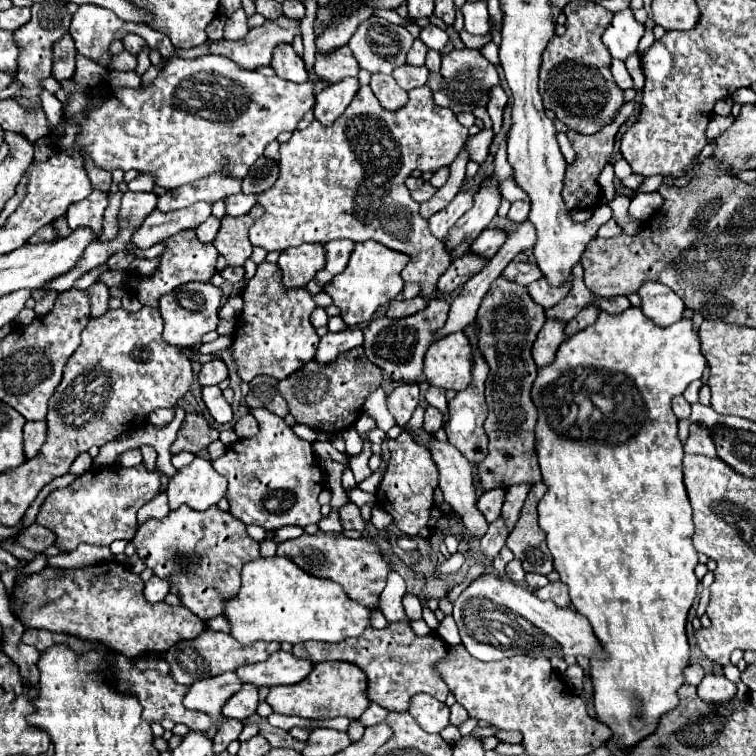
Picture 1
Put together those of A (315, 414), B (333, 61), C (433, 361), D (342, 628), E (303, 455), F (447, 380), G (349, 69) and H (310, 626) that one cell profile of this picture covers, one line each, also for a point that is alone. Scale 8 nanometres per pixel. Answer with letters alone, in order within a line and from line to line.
A
B G
C F
D H
E

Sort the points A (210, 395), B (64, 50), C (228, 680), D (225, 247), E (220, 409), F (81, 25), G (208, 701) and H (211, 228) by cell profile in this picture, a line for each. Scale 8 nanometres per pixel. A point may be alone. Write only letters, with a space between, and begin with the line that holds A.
A E
B
C G
D
F
H

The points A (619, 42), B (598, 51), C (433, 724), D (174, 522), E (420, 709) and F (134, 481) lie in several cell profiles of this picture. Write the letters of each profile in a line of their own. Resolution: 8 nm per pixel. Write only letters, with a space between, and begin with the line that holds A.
A
B
C E
D
F

